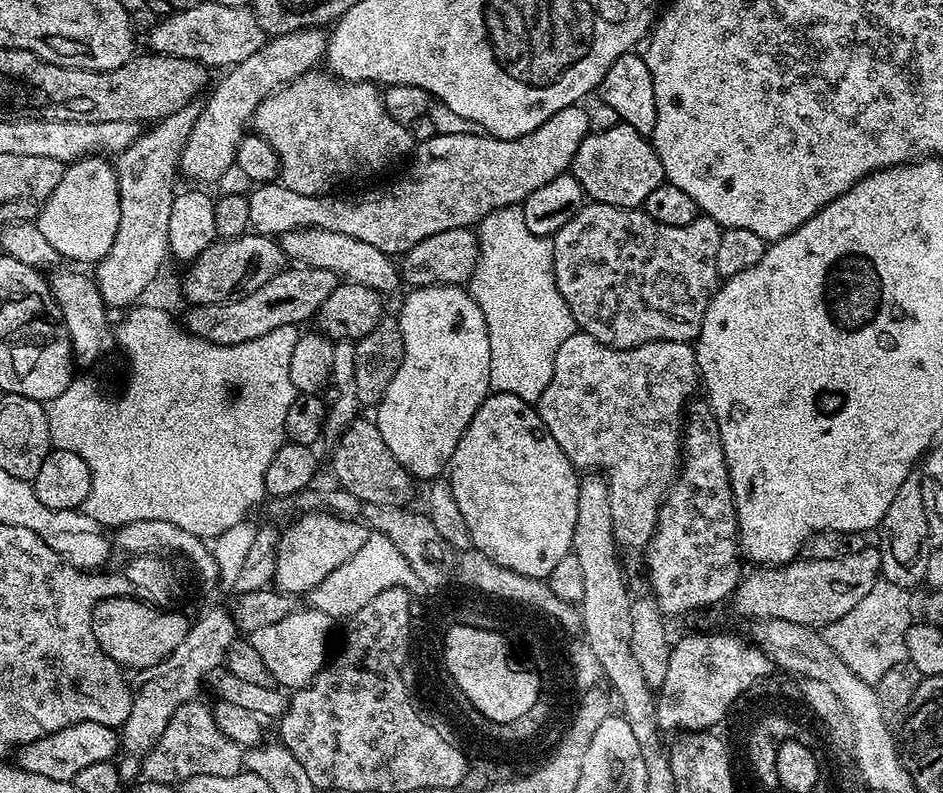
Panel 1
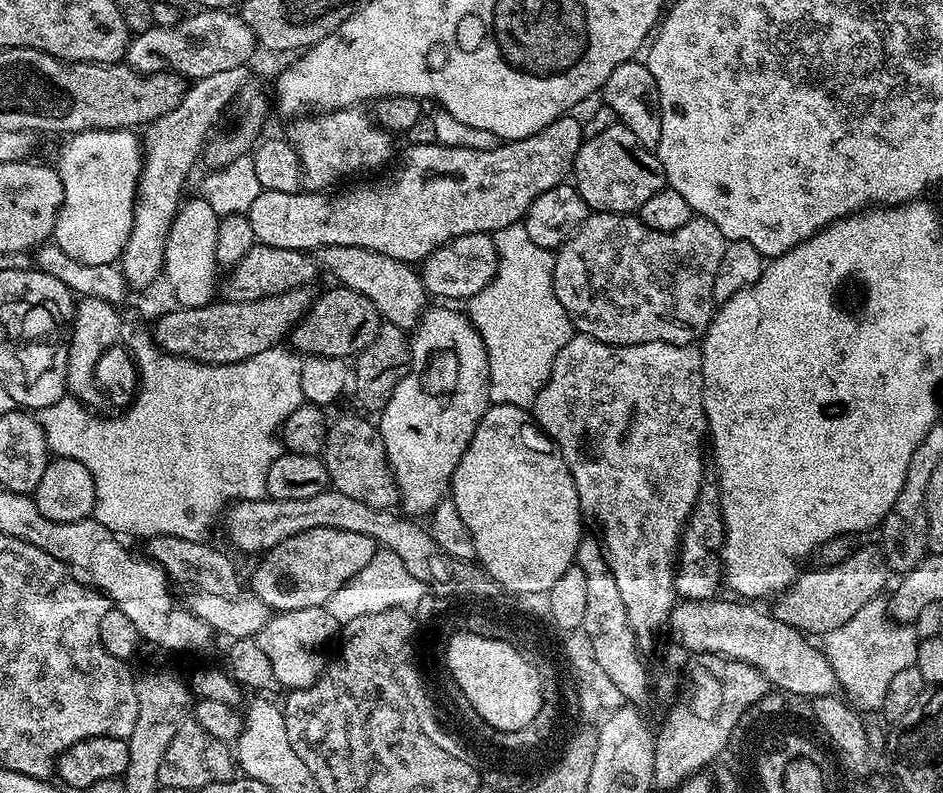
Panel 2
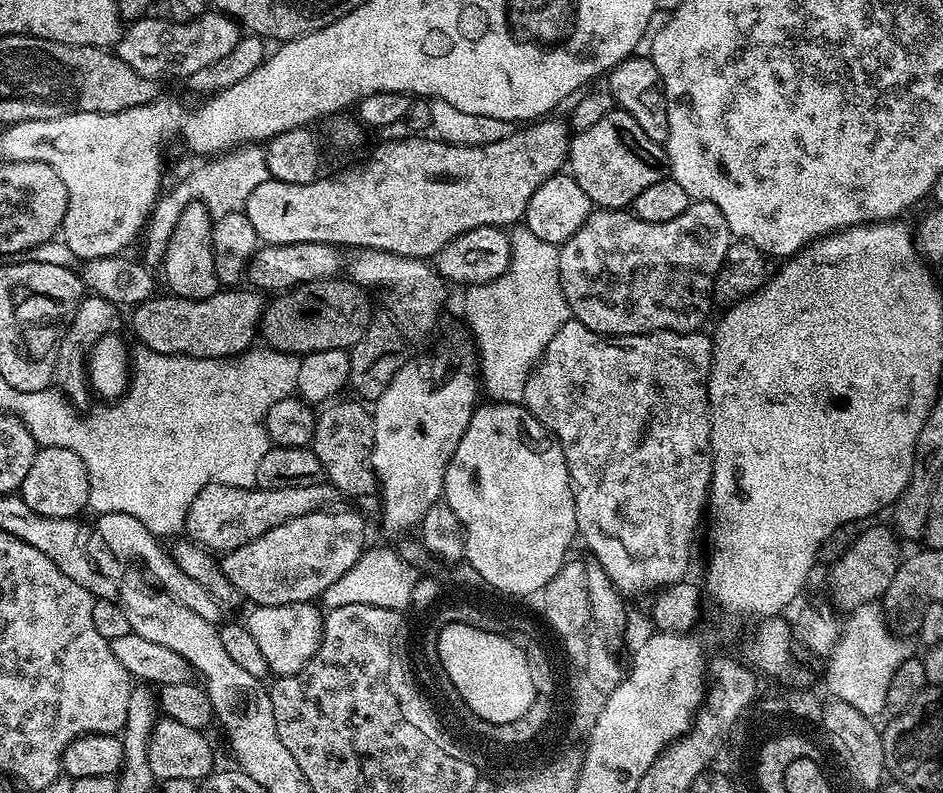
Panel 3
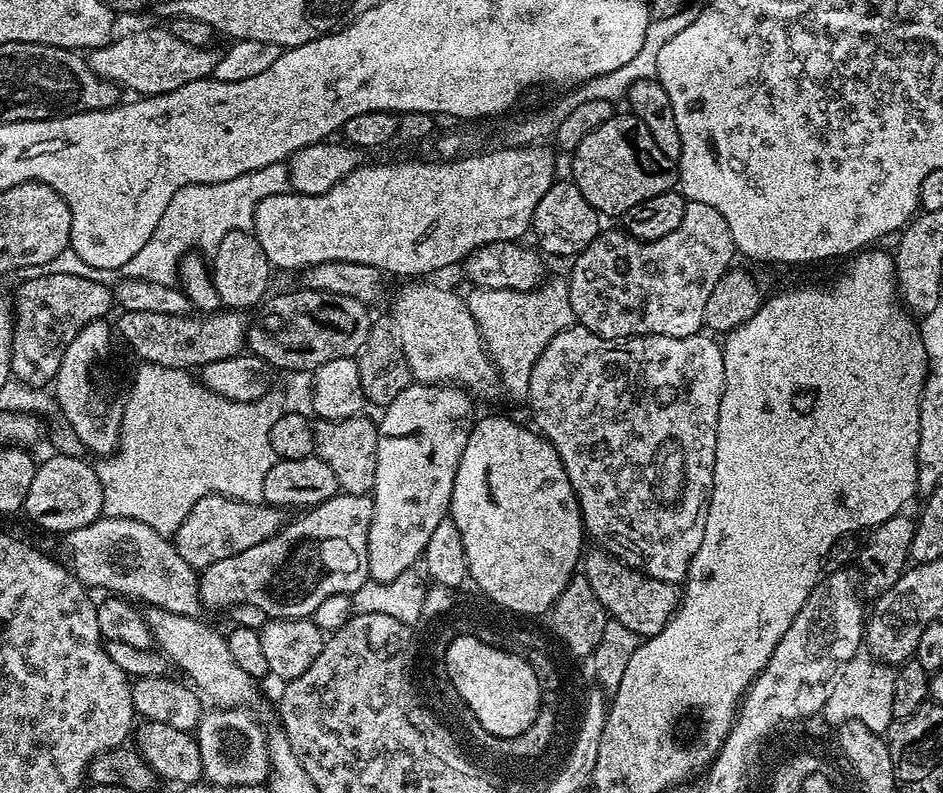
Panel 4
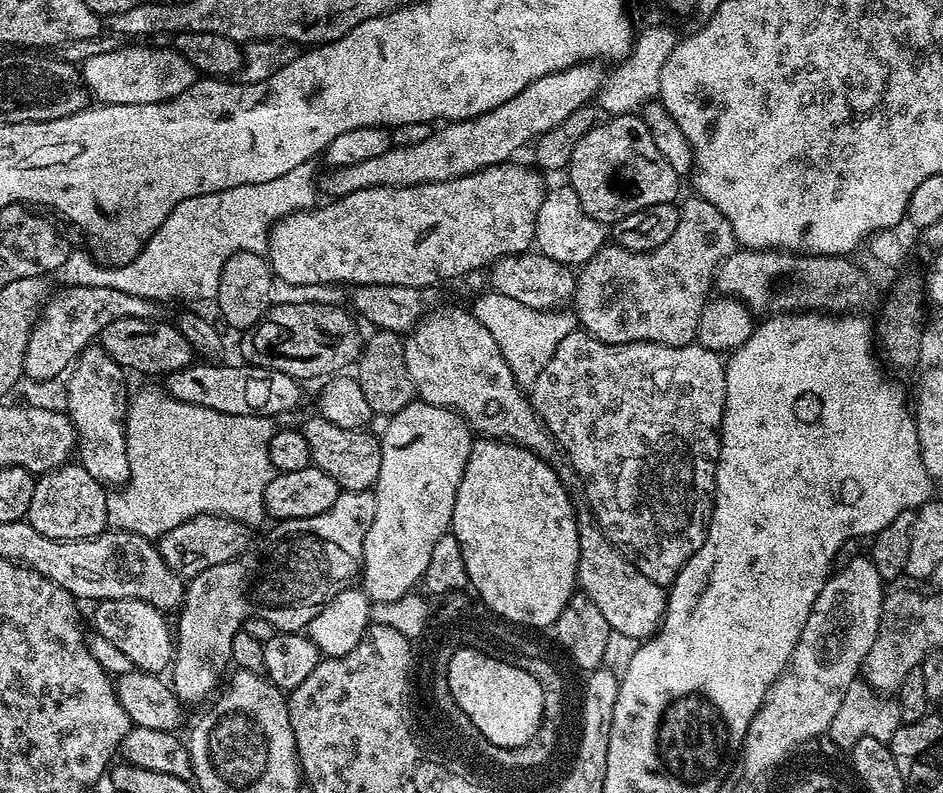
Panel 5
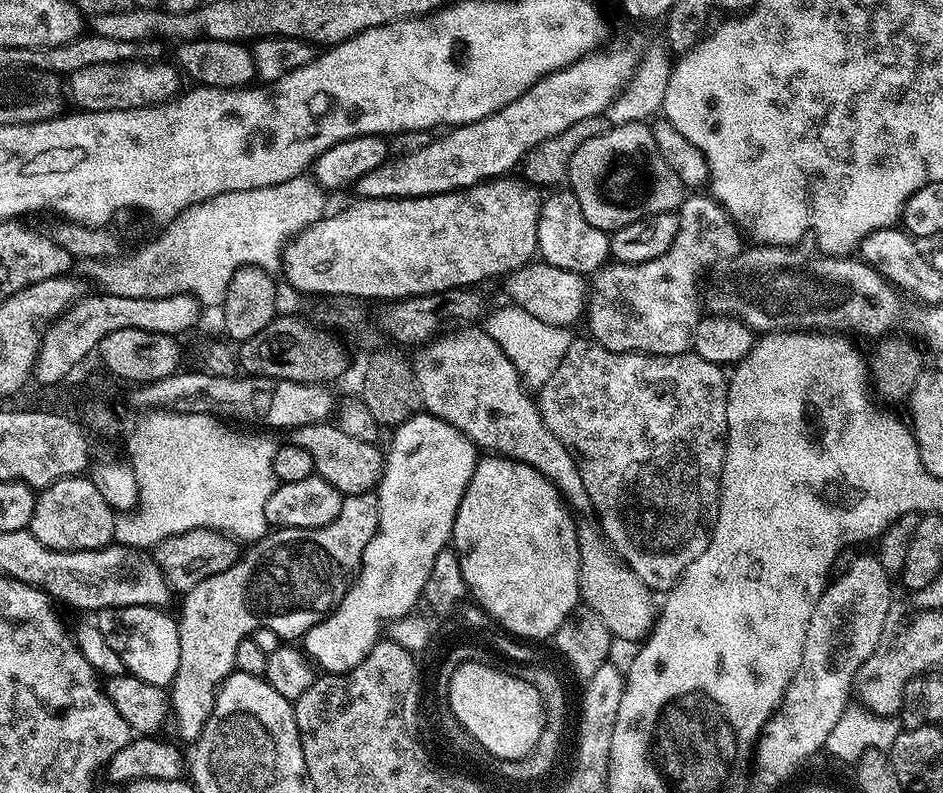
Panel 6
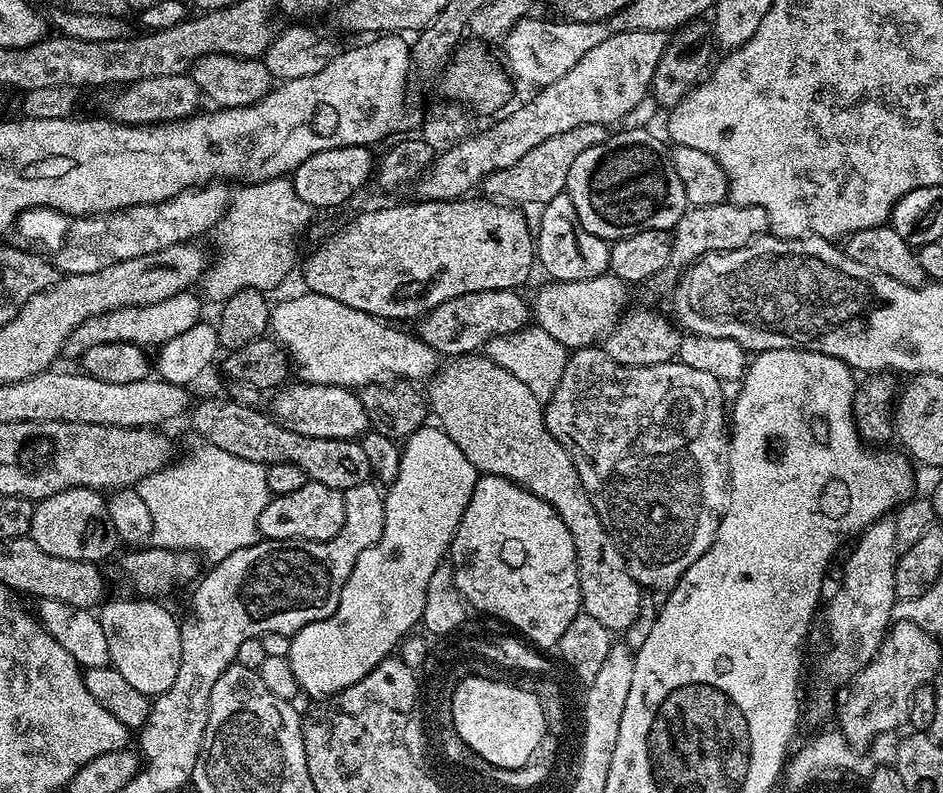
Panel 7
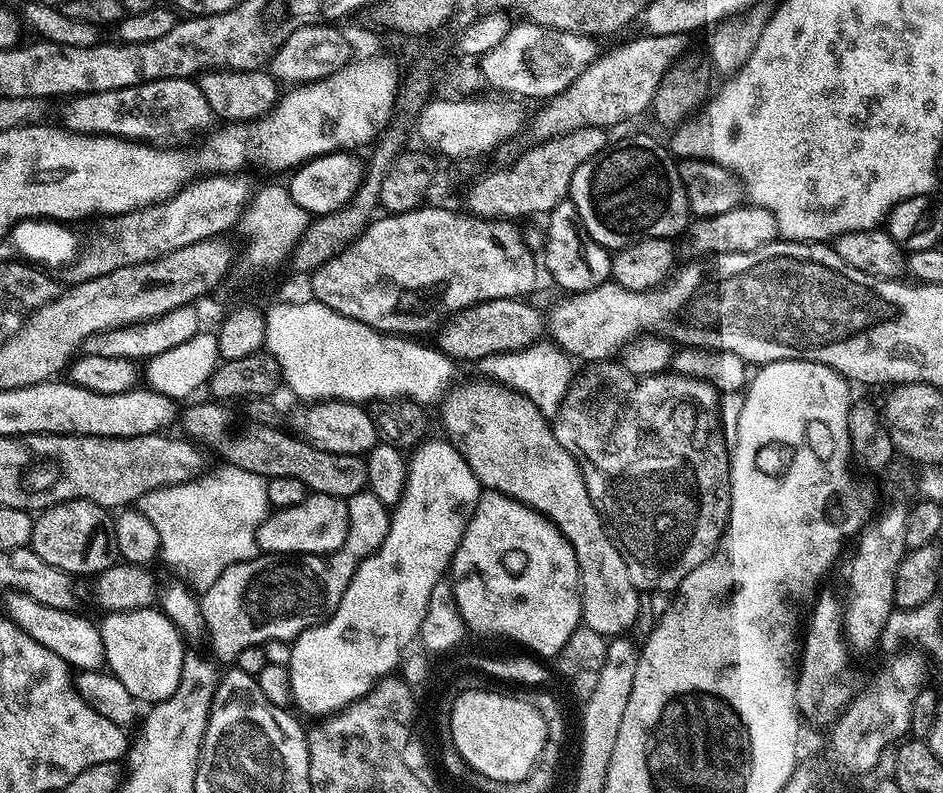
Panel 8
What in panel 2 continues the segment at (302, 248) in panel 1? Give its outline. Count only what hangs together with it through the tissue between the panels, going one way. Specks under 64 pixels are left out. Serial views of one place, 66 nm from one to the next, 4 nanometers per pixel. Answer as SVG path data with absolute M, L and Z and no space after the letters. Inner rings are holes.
M326 246L315 253L314 259L323 271L325 268L336 279L333 281L337 285L373 300L387 323L405 330L415 329L419 324L426 311L426 293L420 273L411 263L358 246Z

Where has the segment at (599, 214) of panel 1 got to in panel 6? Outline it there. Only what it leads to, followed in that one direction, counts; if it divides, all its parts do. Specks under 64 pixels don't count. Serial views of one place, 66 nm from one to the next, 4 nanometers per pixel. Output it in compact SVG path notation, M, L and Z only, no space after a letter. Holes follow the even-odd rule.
M704 194L685 195L684 202L678 209L678 234L666 254L652 258L645 264L608 262L591 277L590 311L586 316L586 324L592 327L591 339L606 346L606 350L645 352L647 356L673 356L691 349L692 335L702 318L702 311L700 312L696 302L696 287L700 284L700 275L711 264L719 265L725 258L737 256L746 244L740 237L741 225L731 213L711 195L700 195Z

